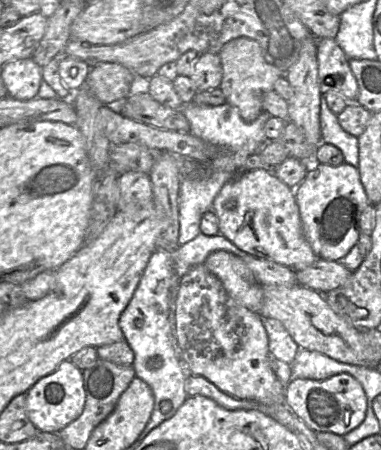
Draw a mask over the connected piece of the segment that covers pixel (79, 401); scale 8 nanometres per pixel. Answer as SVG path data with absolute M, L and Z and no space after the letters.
M70 360L63 361L51 374L41 378L26 393L27 415L38 431L59 433L82 414L86 401L83 372Z

